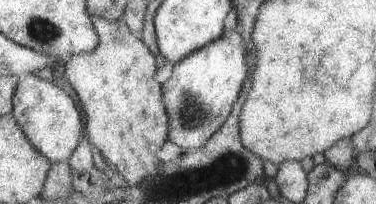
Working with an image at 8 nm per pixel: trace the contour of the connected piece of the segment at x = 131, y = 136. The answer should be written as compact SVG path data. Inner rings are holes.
M97 17L95 24L101 42L92 52L65 59L64 78L70 82L82 106L86 108L85 130L88 140L109 164L115 166L116 172L124 177L129 185L140 187L145 180L152 179L161 172L163 162L158 152L168 142L171 129L169 111L164 100L164 88L156 82L156 56L124 19L111 21Z

